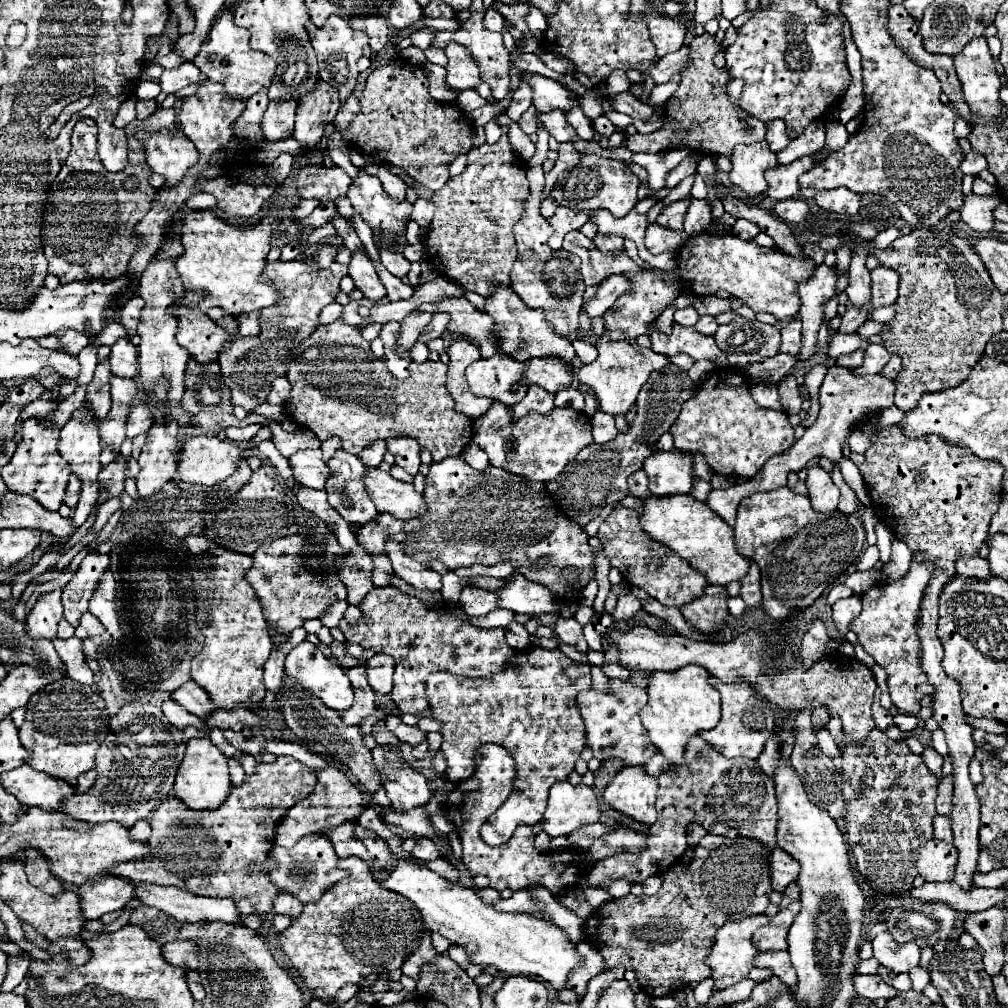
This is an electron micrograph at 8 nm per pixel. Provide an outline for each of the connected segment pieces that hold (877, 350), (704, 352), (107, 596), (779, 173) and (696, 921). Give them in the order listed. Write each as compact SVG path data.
M870 344L866 350L864 350L864 362L860 368L856 368L854 372L860 374L860 376L866 376L866 374L880 374L882 368L888 364L890 360L890 354L886 352L884 346L880 344Z
M656 322L650 324L650 340L652 340L652 350L666 354L666 356L676 356L676 354L688 354L694 360L726 360L724 352L716 346L714 338L702 336L694 328L684 328L680 324L672 324L672 332L664 334L656 328Z
M107 572L100 580L94 596L90 598L88 610L104 624L104 628L118 640L124 640L122 628L120 628L120 618L116 612L116 580L112 572Z
M802 156L794 160L788 166L778 166L770 168L764 176L768 182L768 196L774 200L790 200L790 198L800 198L800 182L798 178L816 166L820 160L814 160L812 156Z
M706 834L694 852L694 860L688 866L674 866L668 872L662 874L662 888L654 896L622 896L616 900L606 902L598 912L594 910L592 916L586 920L586 940L604 956L606 968L614 968L618 964L632 968L638 976L640 988L652 996L668 996L668 992L682 990L690 982L702 982L710 976L710 966L706 964L706 958L710 956L714 936L718 928L728 920L740 920L744 916L746 906L746 918L750 914L762 914L766 906L770 904L770 864L768 864L770 850L764 844L758 844L758 840L750 838L734 838L726 840L726 836L714 836Z

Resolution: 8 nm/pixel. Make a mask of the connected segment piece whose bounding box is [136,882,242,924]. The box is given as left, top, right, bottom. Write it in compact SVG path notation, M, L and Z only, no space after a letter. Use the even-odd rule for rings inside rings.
M148 882L138 884L136 896L144 904L166 912L168 916L172 916L172 918L176 918L178 922L184 922L184 924L206 924L206 922L212 922L212 920L226 922L226 924L242 924L242 914L238 912L236 902L228 900L228 898L206 898L206 896L196 896L196 894L180 890L180 888L158 886L158 884L148 884Z

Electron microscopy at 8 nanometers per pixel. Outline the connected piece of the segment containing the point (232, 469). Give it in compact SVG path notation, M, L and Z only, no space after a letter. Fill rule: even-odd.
M194 436L182 446L180 480L190 484L214 486L236 474L244 450L240 442L220 436Z

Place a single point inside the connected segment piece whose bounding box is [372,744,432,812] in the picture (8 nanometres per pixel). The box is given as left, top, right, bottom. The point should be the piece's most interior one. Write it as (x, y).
(406, 787)

